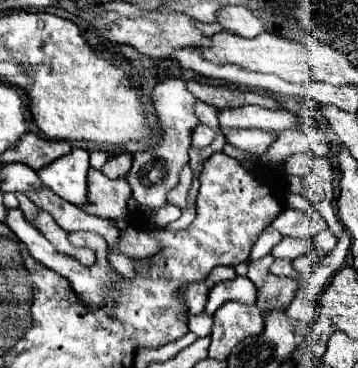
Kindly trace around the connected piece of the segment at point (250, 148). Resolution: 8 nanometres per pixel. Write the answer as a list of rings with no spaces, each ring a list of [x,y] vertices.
[[[250,128],[250,130],[240,130],[240,132],[234,132],[234,130],[228,130],[226,132],[226,140],[244,150],[246,154],[254,154],[254,158],[260,158],[262,154],[268,152],[270,144],[276,140],[276,134],[274,132],[268,132],[268,130],[258,130],[258,128]]]

